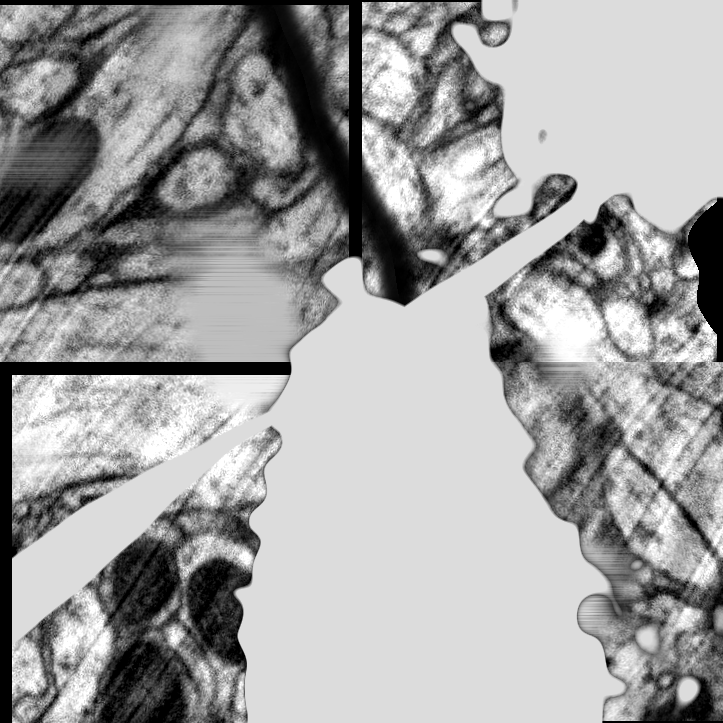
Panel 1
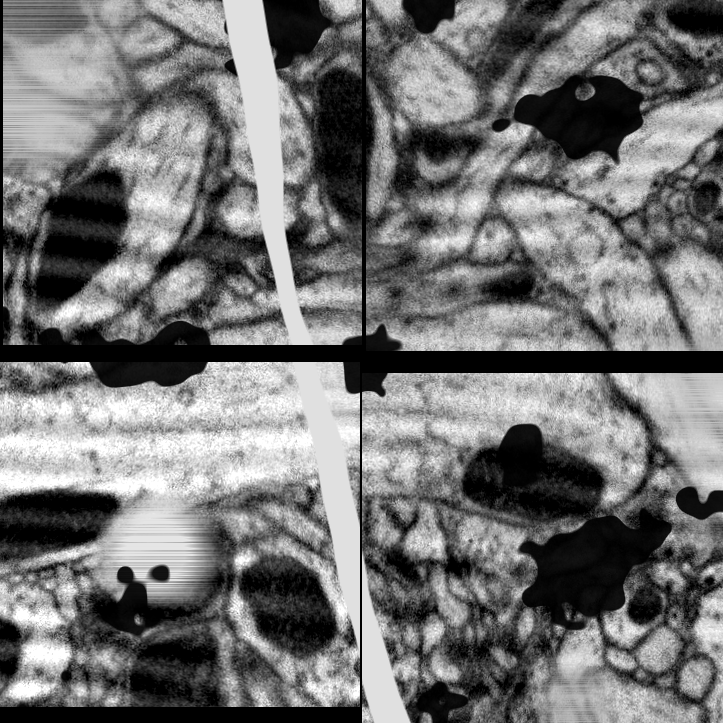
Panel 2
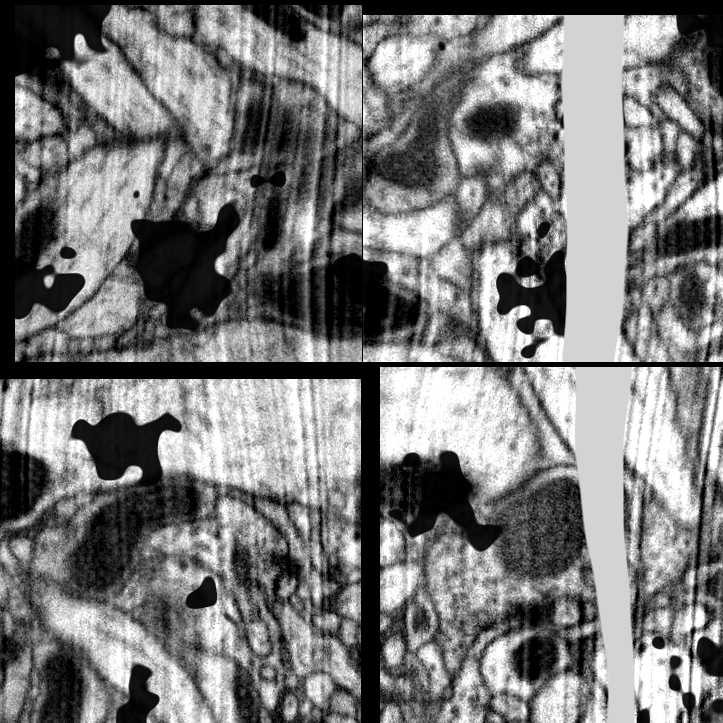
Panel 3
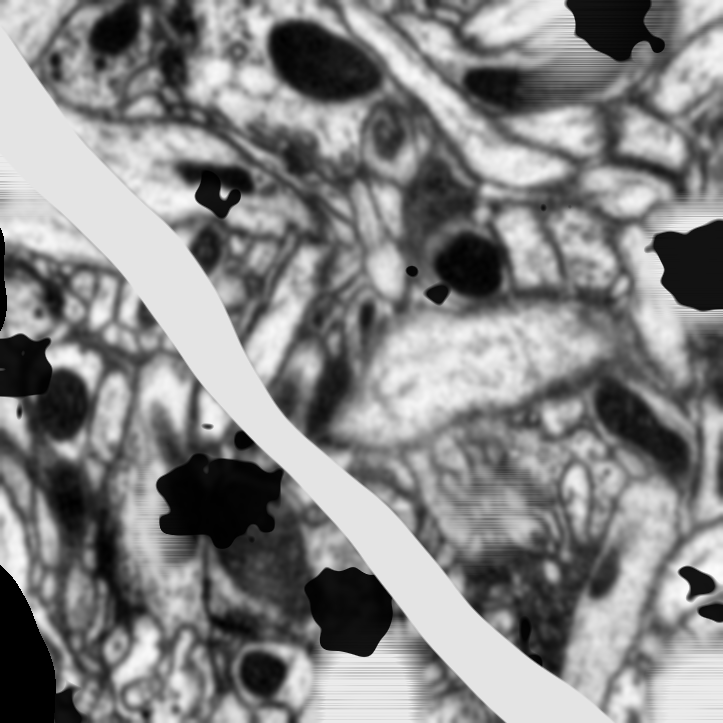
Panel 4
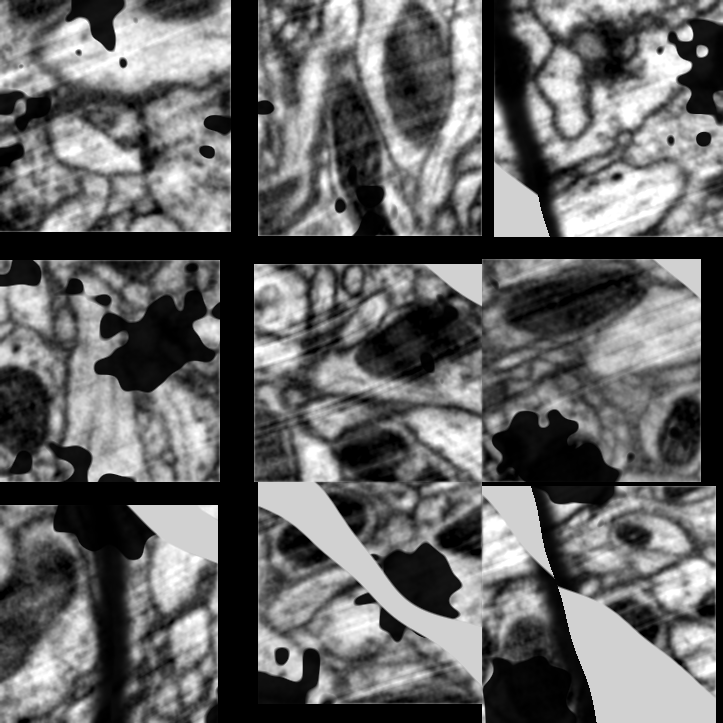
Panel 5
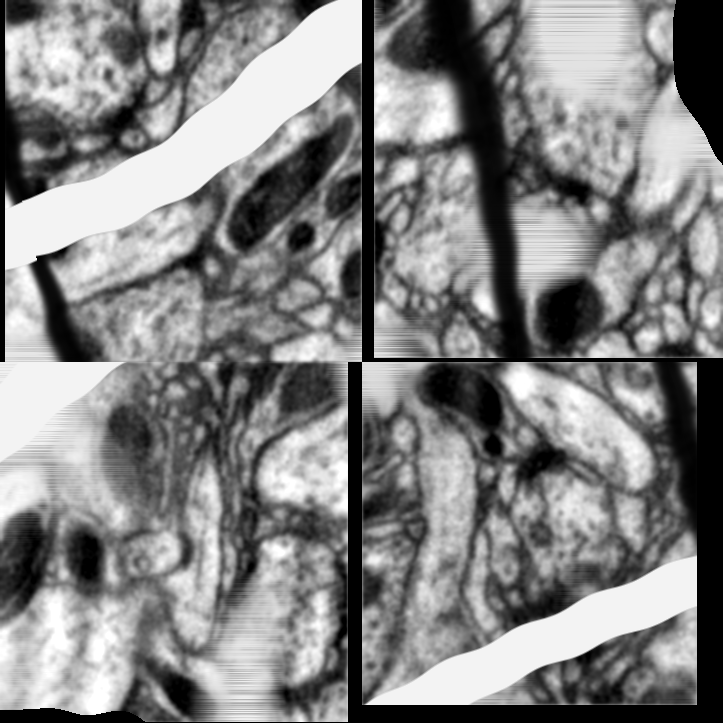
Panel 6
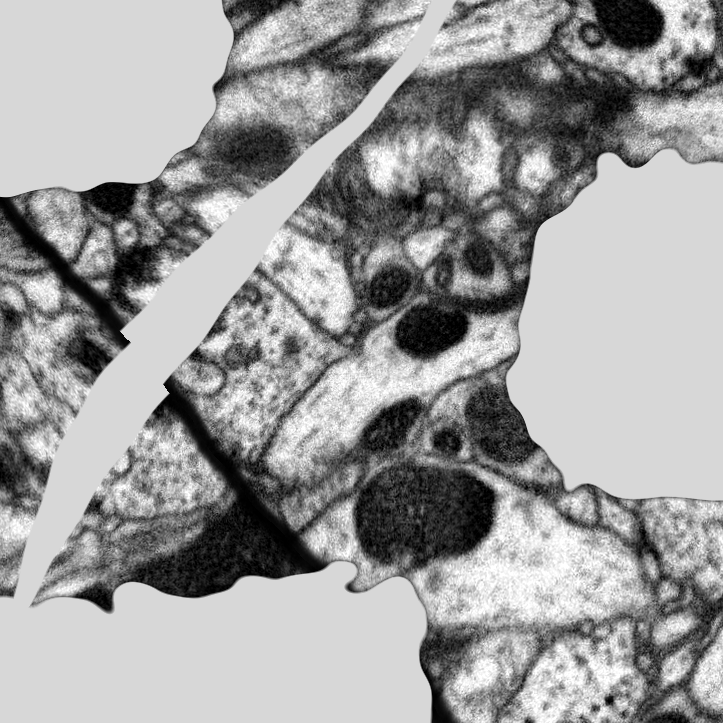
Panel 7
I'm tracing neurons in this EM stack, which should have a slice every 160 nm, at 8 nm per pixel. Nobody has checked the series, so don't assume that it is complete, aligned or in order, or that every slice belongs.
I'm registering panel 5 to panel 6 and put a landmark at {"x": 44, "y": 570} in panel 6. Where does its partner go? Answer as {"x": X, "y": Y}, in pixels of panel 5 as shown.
{"x": 330, "y": 172}

